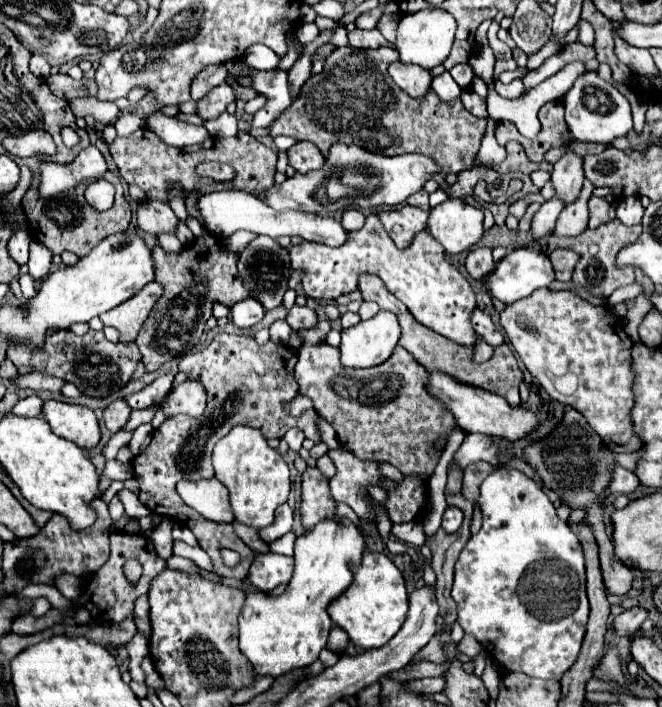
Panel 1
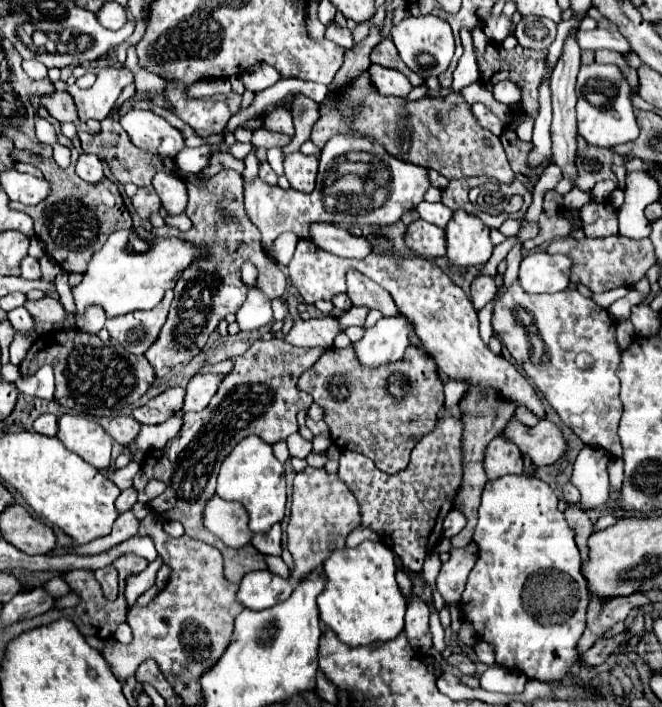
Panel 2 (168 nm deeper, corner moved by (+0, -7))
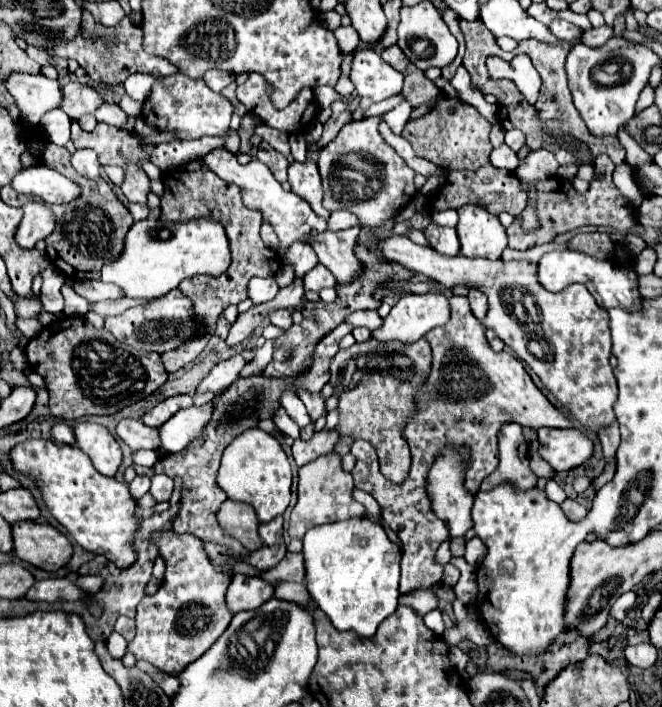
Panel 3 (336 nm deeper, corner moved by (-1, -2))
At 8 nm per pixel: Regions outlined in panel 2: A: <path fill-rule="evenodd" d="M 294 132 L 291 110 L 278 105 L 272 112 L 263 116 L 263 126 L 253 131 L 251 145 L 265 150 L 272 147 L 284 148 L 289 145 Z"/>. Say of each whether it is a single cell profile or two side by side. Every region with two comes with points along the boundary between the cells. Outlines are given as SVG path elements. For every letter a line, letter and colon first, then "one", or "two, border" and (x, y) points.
A: two, border (262, 126), (271, 130), (285, 132), (291, 137)

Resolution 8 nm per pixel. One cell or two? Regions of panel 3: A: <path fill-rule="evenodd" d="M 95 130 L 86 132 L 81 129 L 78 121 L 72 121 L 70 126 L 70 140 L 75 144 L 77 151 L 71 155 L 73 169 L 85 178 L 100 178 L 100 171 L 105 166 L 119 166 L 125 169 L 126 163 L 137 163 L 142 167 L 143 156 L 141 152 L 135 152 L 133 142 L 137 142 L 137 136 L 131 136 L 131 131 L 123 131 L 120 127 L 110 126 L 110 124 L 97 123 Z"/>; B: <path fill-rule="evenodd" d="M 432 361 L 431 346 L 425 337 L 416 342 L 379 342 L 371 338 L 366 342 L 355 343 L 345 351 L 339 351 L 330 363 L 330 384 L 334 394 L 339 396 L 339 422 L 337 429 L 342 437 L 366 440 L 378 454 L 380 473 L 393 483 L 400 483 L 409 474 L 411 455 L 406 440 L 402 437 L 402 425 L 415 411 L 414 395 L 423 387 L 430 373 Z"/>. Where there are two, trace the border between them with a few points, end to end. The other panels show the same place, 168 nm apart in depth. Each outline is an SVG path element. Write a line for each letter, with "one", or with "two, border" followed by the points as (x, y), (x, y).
A: two, border (77, 149), (90, 148), (96, 154), (102, 167)
B: one

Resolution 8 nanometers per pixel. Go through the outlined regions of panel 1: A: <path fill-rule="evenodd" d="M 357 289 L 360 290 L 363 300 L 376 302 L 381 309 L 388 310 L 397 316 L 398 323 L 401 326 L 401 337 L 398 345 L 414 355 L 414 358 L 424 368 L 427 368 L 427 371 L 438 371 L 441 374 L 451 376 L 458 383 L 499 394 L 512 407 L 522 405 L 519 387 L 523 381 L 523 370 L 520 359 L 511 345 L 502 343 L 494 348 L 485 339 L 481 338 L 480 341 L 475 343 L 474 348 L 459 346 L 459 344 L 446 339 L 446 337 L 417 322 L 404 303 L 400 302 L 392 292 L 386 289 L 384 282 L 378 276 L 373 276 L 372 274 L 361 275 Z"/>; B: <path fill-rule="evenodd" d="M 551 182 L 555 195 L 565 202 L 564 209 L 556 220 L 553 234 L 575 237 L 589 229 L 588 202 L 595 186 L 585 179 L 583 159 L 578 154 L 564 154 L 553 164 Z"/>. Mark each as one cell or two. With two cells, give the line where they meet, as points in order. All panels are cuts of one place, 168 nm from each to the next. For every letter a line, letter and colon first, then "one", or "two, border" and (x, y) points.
A: two, border (474, 348), (472, 359), (476, 363), (481, 363), (490, 358), (494, 348)
B: two, border (585, 179), (577, 196), (570, 203), (565, 204)

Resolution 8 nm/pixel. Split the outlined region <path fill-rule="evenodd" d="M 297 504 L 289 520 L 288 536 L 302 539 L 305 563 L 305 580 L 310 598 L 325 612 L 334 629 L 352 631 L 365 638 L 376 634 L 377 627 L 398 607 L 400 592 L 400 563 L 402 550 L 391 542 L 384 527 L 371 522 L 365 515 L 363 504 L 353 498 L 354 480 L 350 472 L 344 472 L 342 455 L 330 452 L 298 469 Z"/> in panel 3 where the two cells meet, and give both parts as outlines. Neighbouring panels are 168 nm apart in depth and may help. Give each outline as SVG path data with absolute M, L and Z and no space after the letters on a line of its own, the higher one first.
M330 452L298 469L297 504L289 520L288 536L303 539L315 526L359 518L365 515L363 504L353 498L354 480L350 472L344 472L342 455Z
M366 515L345 521L315 526L305 533L302 539L302 554L305 563L305 580L310 598L317 602L320 610L325 612L334 629L352 631L365 638L376 634L377 627L398 607L400 592L400 563L402 550L391 542L384 527L371 522Z

